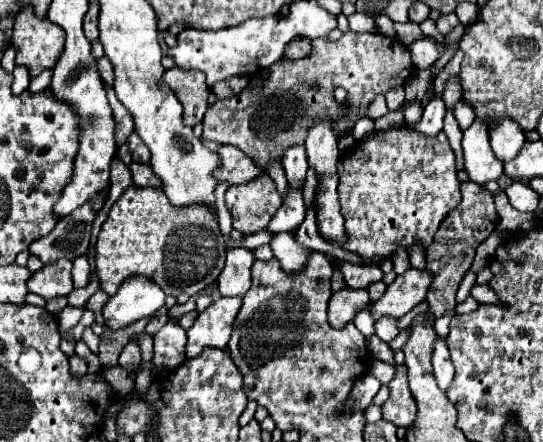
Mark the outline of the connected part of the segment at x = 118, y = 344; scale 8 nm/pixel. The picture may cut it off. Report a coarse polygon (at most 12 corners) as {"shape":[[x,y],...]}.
{"shape":[[150,318],[122,330],[105,327],[99,358],[104,367],[118,365],[130,336],[144,332]]}

